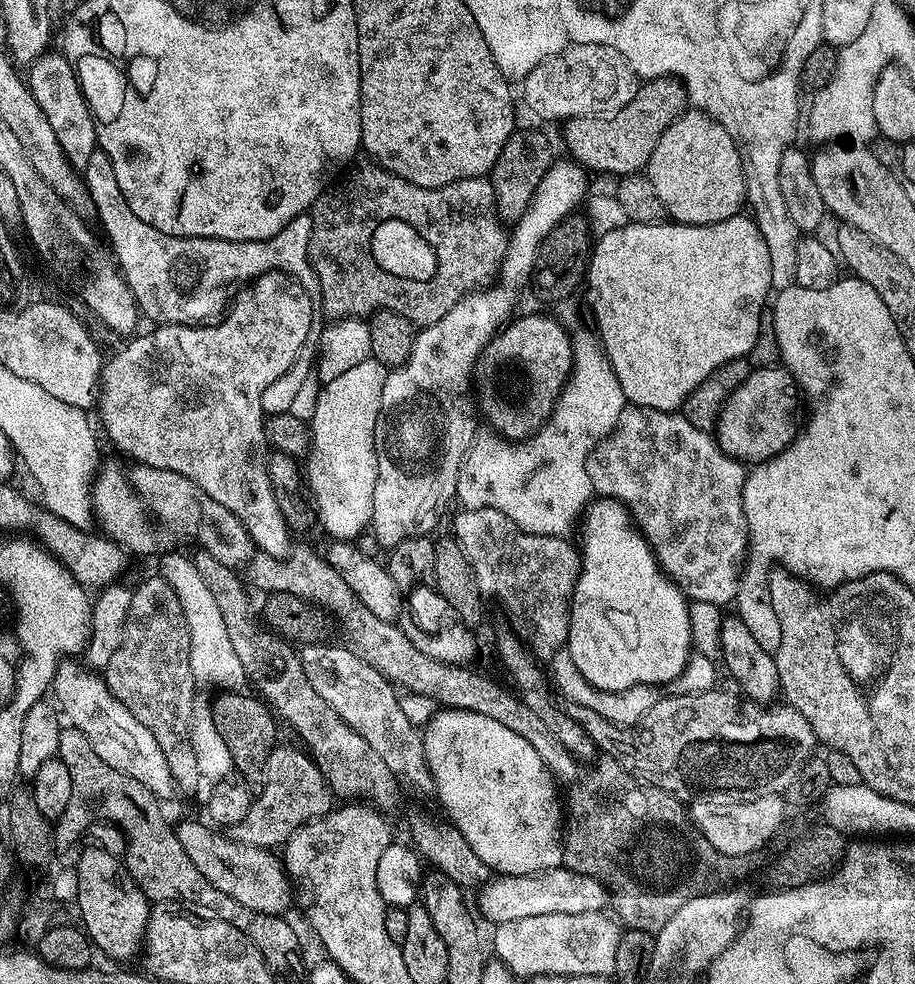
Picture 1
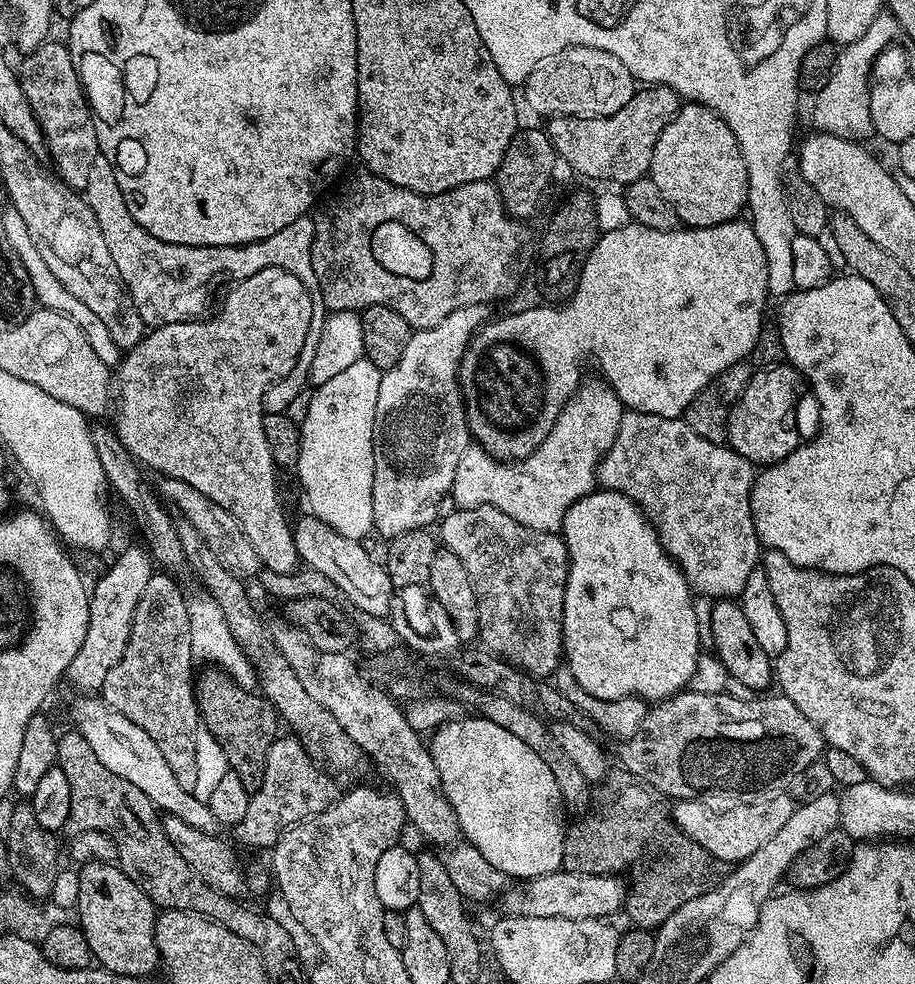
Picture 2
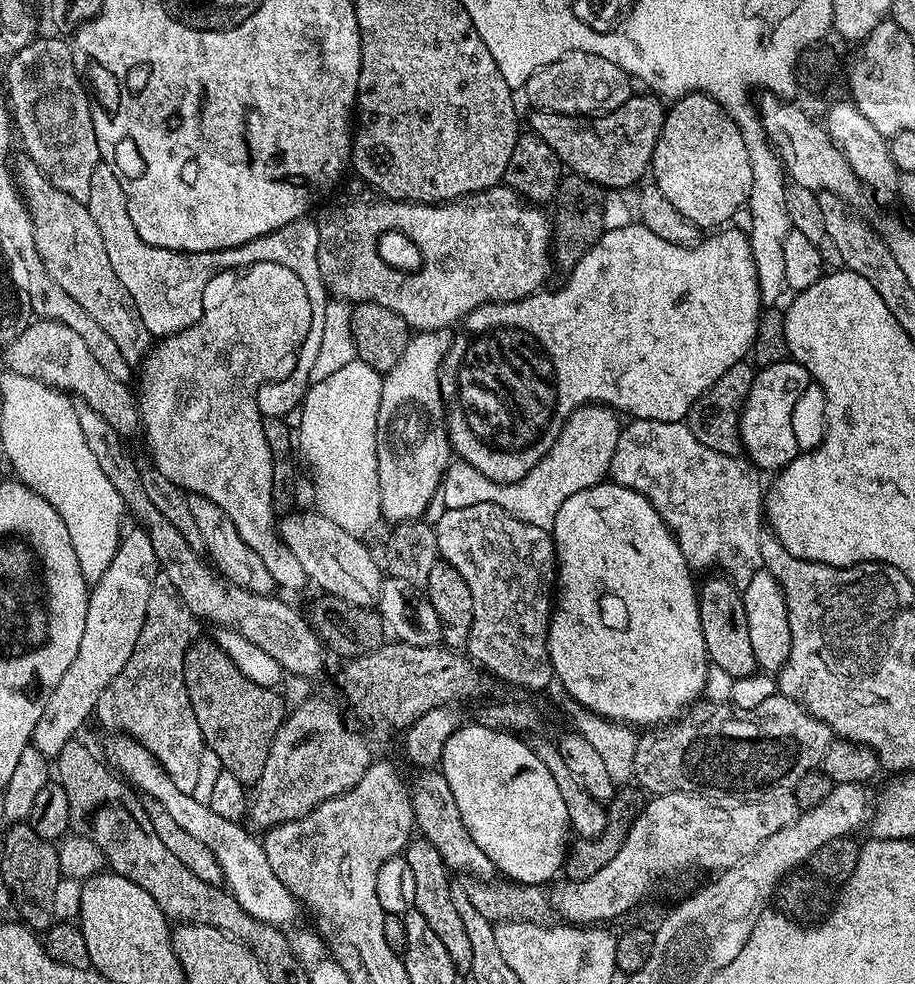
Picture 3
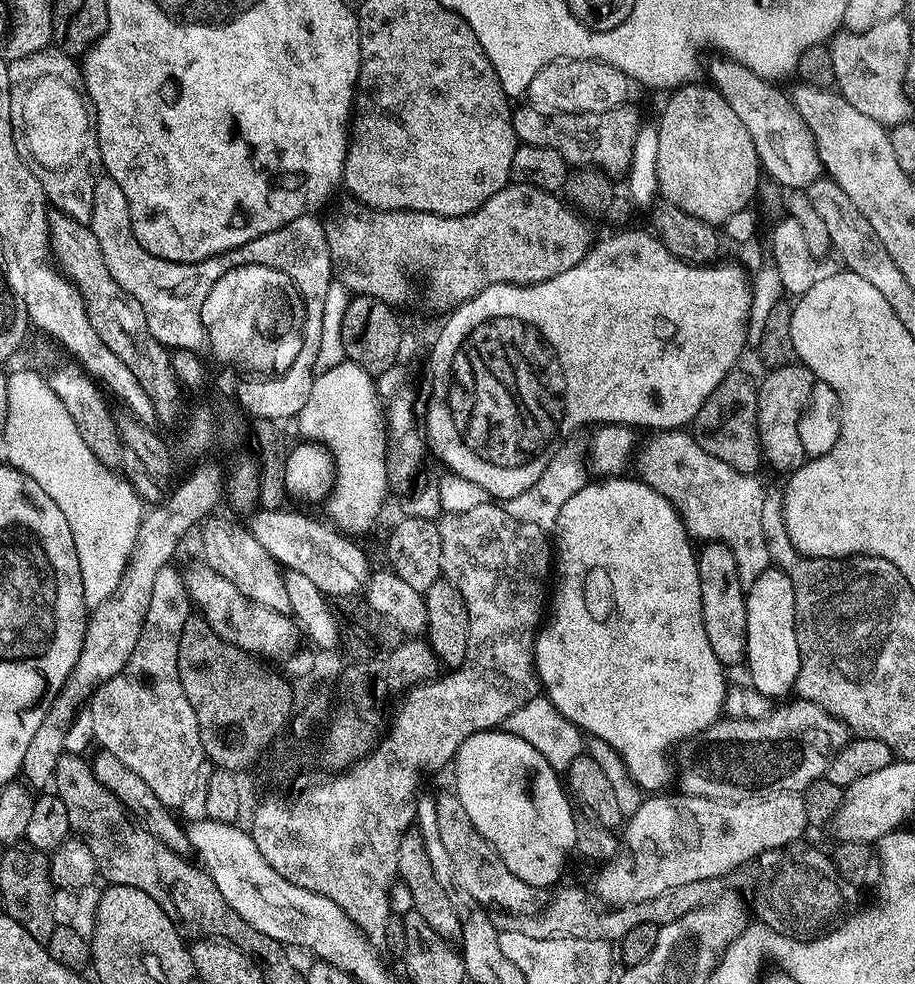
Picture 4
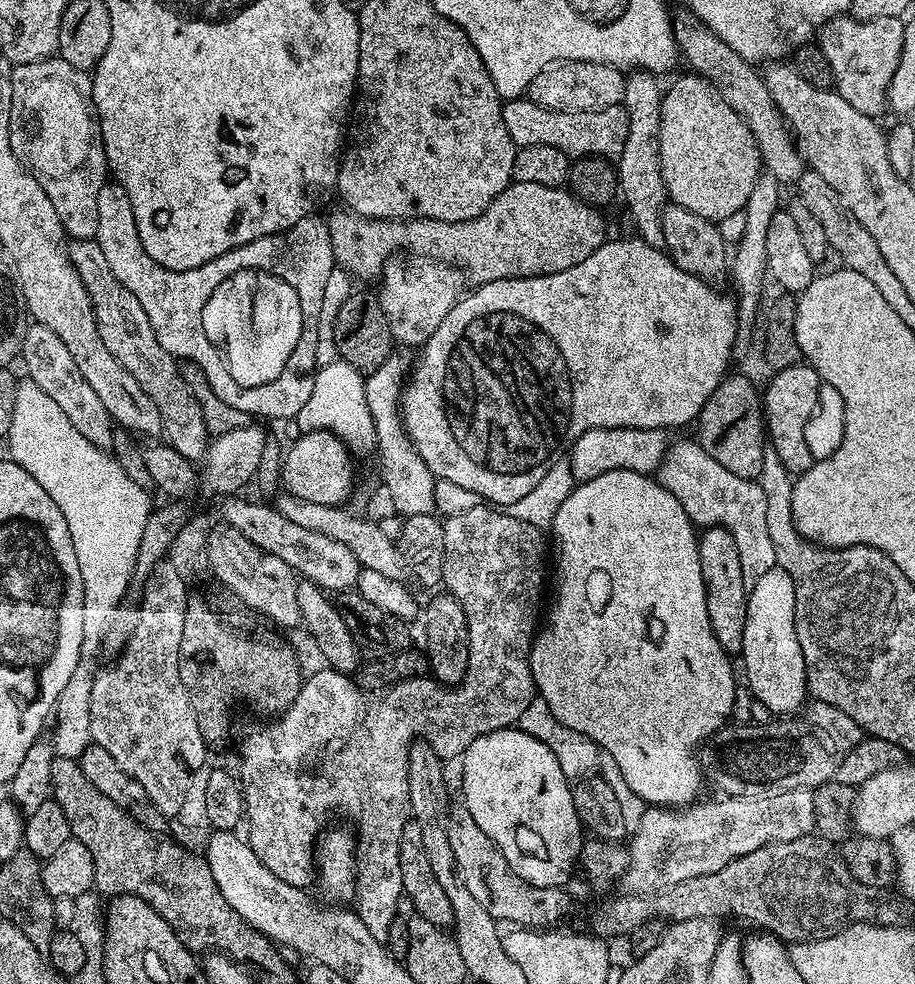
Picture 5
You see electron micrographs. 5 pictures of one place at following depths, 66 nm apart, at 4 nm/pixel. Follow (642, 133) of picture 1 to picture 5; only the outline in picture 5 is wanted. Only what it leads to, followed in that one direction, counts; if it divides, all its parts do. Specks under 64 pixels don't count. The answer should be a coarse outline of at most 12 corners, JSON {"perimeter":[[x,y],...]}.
{"perimeter":[[504,100],[517,149],[555,146],[612,162],[626,146],[628,112],[547,112]]}

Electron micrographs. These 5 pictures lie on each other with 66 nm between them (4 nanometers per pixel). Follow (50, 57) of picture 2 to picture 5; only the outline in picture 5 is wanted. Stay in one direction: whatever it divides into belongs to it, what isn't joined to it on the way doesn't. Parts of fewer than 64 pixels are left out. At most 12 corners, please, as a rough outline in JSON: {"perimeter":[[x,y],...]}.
{"perimeter":[[12,69],[10,146],[72,240],[110,176],[89,73]]}

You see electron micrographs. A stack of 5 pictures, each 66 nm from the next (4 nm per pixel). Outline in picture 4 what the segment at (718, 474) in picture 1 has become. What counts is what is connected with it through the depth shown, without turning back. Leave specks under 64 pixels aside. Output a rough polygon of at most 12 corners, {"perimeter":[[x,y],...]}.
{"perimeter":[[688,430],[636,460],[696,542],[725,544],[745,590],[769,571],[766,488]]}

